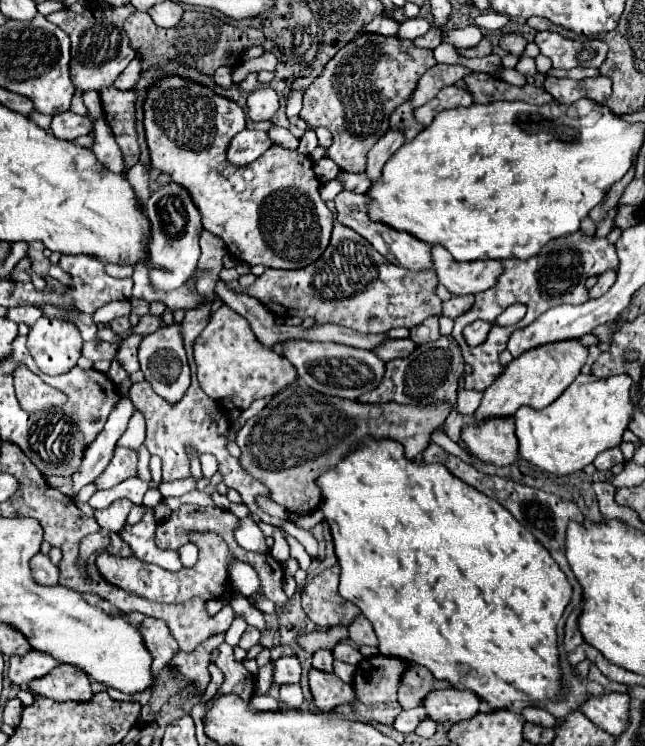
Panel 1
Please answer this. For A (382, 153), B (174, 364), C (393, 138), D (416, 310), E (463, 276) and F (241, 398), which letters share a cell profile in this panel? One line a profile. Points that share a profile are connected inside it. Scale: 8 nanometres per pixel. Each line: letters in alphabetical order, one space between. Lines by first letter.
A C
B
D
E
F

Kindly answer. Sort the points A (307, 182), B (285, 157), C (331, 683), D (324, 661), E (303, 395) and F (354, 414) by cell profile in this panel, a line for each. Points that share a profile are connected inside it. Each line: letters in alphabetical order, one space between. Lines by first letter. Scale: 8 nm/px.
A B
C
D
E F

